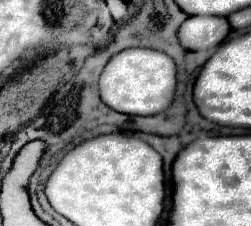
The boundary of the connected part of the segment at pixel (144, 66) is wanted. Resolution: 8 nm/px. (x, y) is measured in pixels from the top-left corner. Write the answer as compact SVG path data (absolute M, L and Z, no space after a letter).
M149 48L123 50L119 56L111 58L99 80L103 102L115 108L117 112L129 116L155 116L165 112L175 98L175 88L177 88L177 66L173 58L167 56L165 52Z

